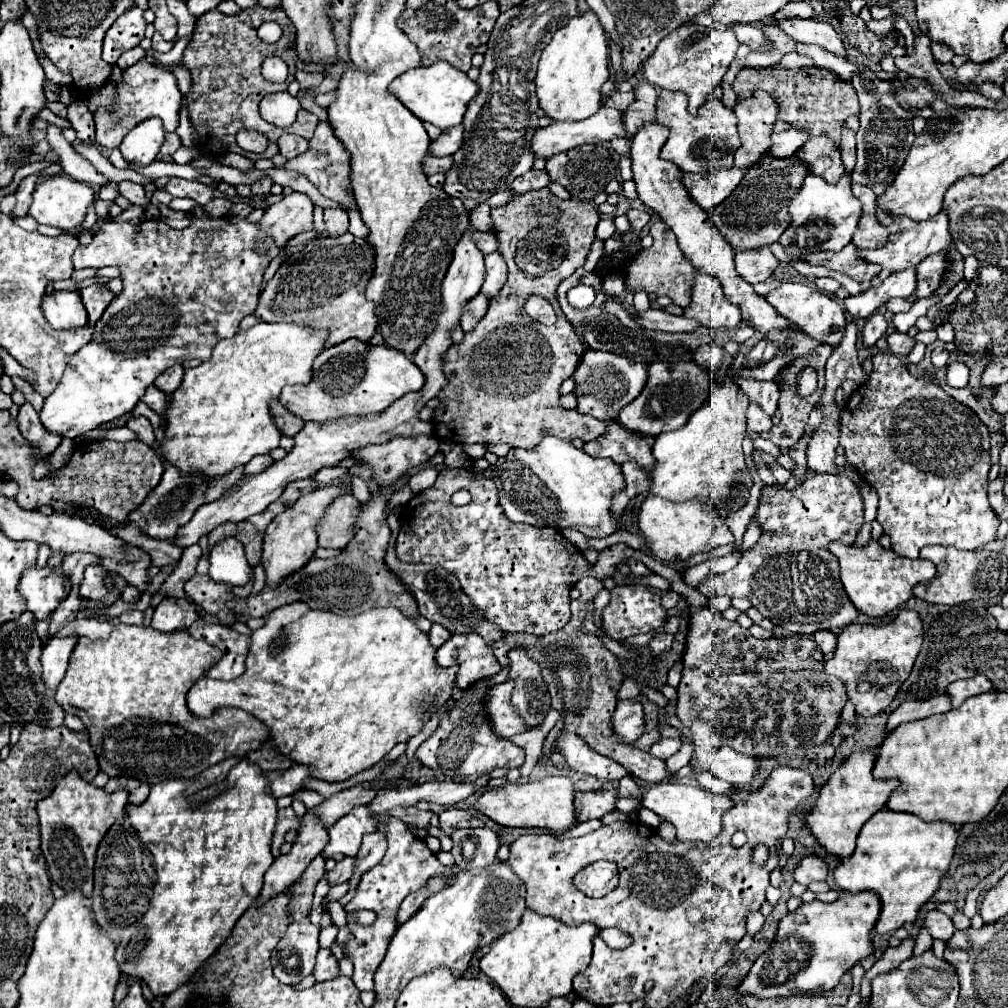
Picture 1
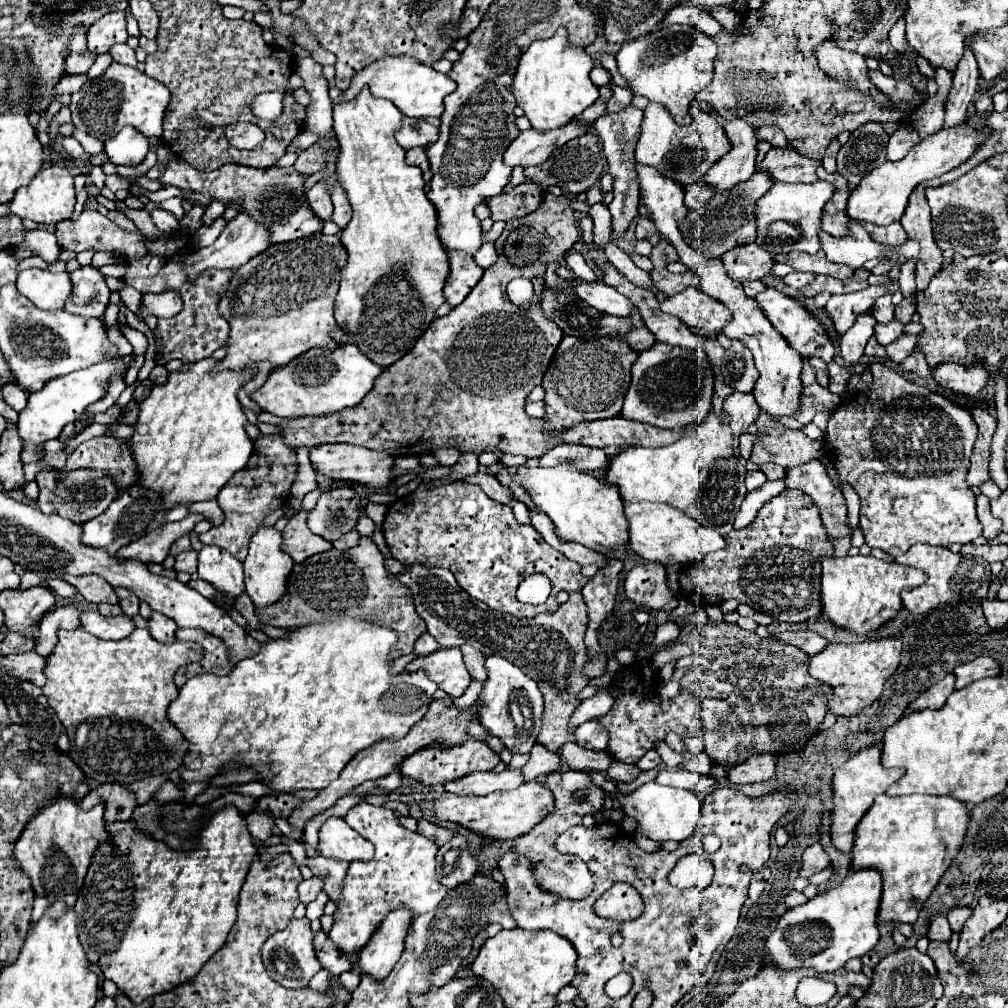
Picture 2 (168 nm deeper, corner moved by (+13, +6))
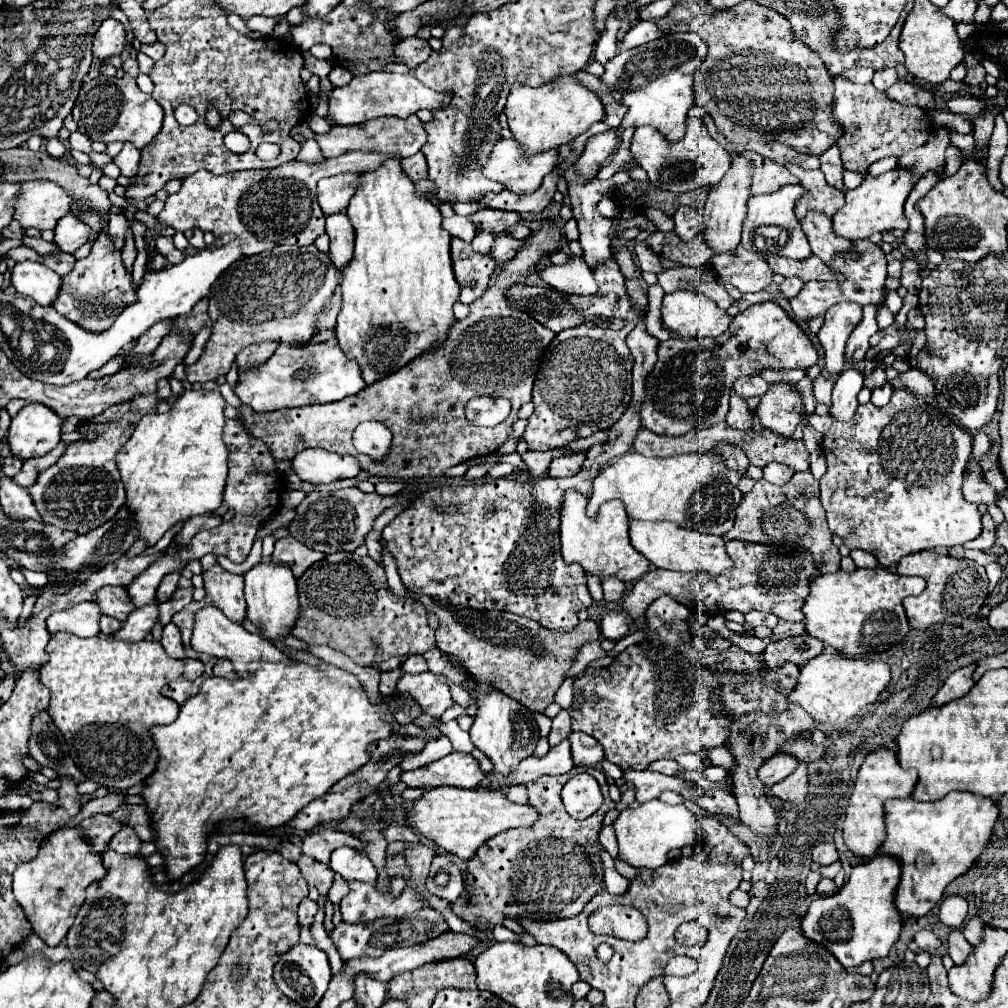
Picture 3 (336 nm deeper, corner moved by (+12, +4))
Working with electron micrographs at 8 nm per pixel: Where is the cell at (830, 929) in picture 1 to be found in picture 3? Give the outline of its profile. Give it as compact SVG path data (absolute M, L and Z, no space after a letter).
M874 855L870 861L864 861L854 867L852 875L848 877L848 881L844 883L844 887L838 893L834 893L830 897L818 897L810 903L808 913L800 919L800 931L804 933L804 937L808 937L808 941L824 945L846 969L856 967L864 961L886 957L902 929L902 917L900 917L898 909L894 907L894 893L896 893L898 881L900 881L900 863L890 855L886 855L886 857Z

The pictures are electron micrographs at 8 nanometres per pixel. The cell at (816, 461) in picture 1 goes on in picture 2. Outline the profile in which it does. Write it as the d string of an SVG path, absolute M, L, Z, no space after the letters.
M815 459L815 463L807 463L803 467L791 467L787 469L787 477L785 477L785 487L787 489L799 489L805 495L809 495L813 499L813 503L819 507L821 511L821 521L823 527L829 535L829 541L833 543L835 549L835 557L843 557L847 555L849 547L851 547L851 531L847 527L847 507L845 507L845 497L843 493L833 485L831 477L827 475L827 469L823 467L823 463L819 459Z

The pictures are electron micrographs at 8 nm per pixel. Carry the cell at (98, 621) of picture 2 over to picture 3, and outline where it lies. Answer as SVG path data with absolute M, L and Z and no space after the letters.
M148 605L144 609L136 609L136 611L132 611L128 615L124 625L116 633L112 633L112 635L116 639L136 643L136 641L144 639L150 633L150 629L154 627L156 619L158 619L158 607L156 605Z

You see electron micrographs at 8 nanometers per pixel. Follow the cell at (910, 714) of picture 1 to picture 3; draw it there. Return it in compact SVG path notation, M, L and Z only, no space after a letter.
M968 665L968 667L962 667L958 671L954 671L942 685L942 689L936 693L936 697L932 699L932 705L934 707L940 707L952 699L958 699L962 695L966 695L970 691L970 687L974 685L972 681L972 673L974 673L976 665Z

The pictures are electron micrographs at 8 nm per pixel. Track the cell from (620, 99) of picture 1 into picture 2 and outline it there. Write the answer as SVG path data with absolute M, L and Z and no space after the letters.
M611 83L611 89L613 89L613 95L611 95L611 99L607 101L607 111L609 111L609 113L621 111L621 109L625 109L625 107L633 101L633 93L627 91L625 87L619 87L619 85Z

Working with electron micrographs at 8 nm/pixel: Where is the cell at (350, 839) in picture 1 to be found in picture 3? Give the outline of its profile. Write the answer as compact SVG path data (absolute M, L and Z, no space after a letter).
M336 847L330 857L330 867L340 873L346 881L358 879L366 883L376 883L378 871L362 851L354 847Z

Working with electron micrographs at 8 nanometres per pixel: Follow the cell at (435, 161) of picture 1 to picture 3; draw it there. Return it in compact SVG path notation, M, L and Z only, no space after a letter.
M418 151L416 155L412 157L406 157L400 161L402 163L402 169L404 173L412 179L412 181L420 181L420 179L426 179L428 177L428 171L426 171L426 159L424 155Z

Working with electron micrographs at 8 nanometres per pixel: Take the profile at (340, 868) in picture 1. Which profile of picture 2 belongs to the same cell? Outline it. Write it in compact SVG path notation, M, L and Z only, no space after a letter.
M311 877L311 879L305 879L301 885L299 885L299 901L303 903L303 905L307 905L307 903L311 903L315 897L317 897L317 893L321 891L321 879L317 879L317 877Z

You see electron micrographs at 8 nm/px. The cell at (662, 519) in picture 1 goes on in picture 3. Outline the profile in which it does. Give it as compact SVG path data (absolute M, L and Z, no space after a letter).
M630 521L630 541L638 553L642 553L654 567L672 571L706 571L720 575L732 567L732 559L726 553L724 539L706 535L696 529L684 529L672 521Z

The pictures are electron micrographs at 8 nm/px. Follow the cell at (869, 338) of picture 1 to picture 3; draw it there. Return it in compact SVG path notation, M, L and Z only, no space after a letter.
M846 367L842 373L836 377L836 385L832 391L832 407L830 415L838 421L850 421L852 415L856 413L858 401L856 395L862 389L862 379L864 375L856 367Z

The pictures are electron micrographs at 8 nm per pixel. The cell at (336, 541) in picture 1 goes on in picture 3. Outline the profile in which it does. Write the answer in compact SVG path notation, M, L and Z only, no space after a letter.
M286 535L284 539L278 539L274 545L274 553L272 553L274 561L280 561L280 563L286 563L292 567L294 577L300 577L312 563L325 557L324 553L308 549L304 543L296 541L290 535Z

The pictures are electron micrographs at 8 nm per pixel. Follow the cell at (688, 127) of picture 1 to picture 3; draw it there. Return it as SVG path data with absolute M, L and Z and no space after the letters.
M698 117L686 119L686 135L682 141L676 143L670 143L666 137L662 137L658 129L652 129L652 125L636 127L630 151L640 163L640 167L648 173L652 185L674 193L692 191L704 185L718 183L722 175L730 169L730 161L732 161L730 153L718 141L712 139L706 125Z

